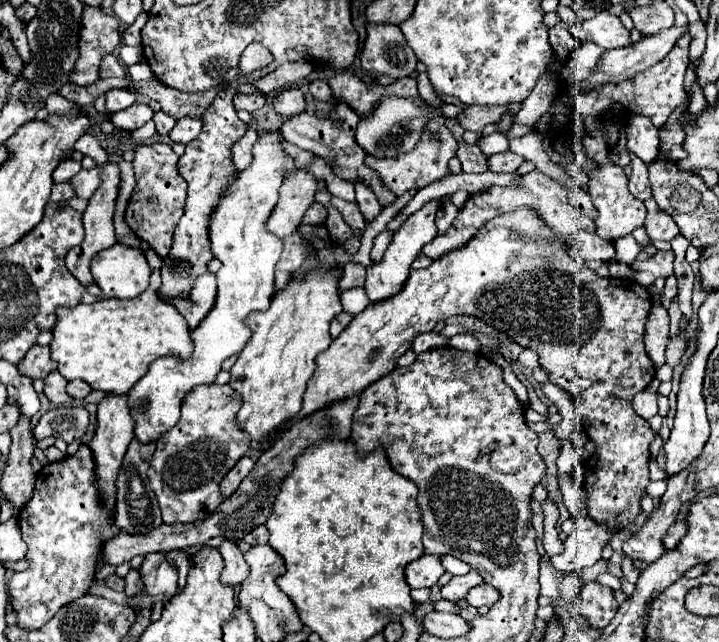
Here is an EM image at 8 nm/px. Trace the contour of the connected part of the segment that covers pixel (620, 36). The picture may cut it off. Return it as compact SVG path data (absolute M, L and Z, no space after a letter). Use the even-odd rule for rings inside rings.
M598 12L592 20L578 22L570 28L576 42L592 40L594 44L602 46L604 50L622 48L630 44L630 32L624 28L624 24L618 20L618 16L608 12Z

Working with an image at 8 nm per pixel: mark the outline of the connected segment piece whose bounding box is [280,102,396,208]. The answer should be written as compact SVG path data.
M340 102L340 104L338 104L338 116L342 118L342 128L336 126L334 122L330 122L328 118L326 118L326 120L322 120L322 118L310 118L306 112L302 112L300 116L282 120L280 132L282 132L282 136L284 136L288 142L296 144L298 148L308 150L308 152L314 152L316 156L324 158L324 160L330 164L332 172L334 172L338 178L342 178L342 180L346 180L346 182L352 182L352 184L356 184L356 182L366 184L366 186L376 194L380 206L384 206L384 208L390 206L390 204L396 200L396 194L390 192L390 190L384 186L382 178L380 178L372 168L368 168L368 166L364 164L364 156L366 156L366 154L364 154L364 150L360 150L360 146L358 146L356 140L354 140L354 130L356 130L356 124L358 124L360 116L358 116L356 110L350 108L346 102Z

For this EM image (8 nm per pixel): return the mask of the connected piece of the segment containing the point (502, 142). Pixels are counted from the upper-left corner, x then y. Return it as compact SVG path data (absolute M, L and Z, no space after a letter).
M490 134L490 136L488 136L488 142L486 142L486 140L480 142L480 148L482 148L482 152L484 152L486 156L492 156L492 154L496 154L496 152L508 150L508 140L506 140L502 134Z

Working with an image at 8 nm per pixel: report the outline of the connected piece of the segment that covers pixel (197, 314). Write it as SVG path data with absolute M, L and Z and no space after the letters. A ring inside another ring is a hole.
M206 272L202 276L196 278L188 298L166 298L162 294L158 294L158 298L166 304L172 304L176 306L186 322L188 322L188 328L194 330L202 318L206 318L206 314L212 310L214 306L214 300L216 300L216 274L212 272Z

